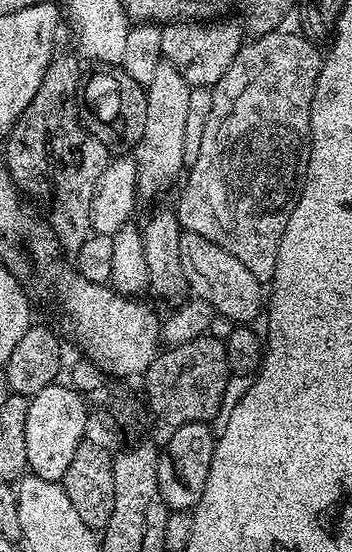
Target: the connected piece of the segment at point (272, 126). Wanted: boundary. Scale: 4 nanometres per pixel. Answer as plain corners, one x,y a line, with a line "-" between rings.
283,32
265,33
248,40
239,48
239,53
233,59
229,71
225,71
225,75
211,89
213,107
209,111
207,122
203,124
201,151
190,166
191,174
189,174
190,169
186,174
187,182
185,182
186,177
182,182
183,190
179,193
179,205
177,204
179,223
186,232
196,233
217,243
217,247
221,247
225,251
229,251
229,255
241,259
241,263
245,263
245,267
249,267
249,271
253,271
255,278
264,283
270,282
277,271
277,251
281,247
281,239
285,235
289,215
293,215
293,207
297,207
299,197
303,194
303,184
307,182
307,164
311,154
311,104
319,73
323,70
324,59
324,54
321,49
319,53
320,46
316,42
298,32
296,32
297,34

